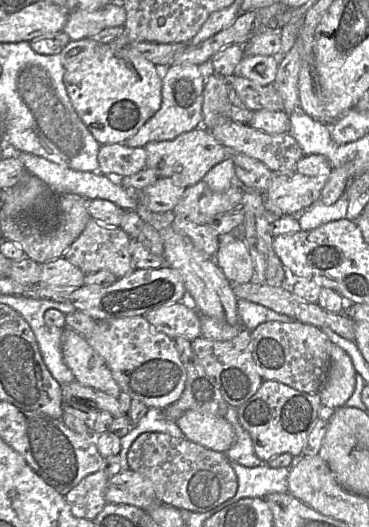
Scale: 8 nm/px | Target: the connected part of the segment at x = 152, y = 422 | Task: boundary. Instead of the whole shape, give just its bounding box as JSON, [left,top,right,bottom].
[118,408,185,472]

